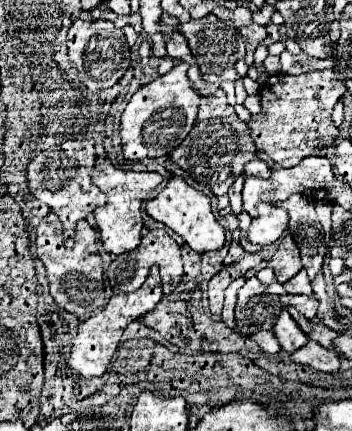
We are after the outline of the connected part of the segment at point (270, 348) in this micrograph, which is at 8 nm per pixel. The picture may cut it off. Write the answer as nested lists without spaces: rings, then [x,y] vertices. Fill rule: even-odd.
[[[262,332],[262,342],[258,342],[258,344],[260,344],[260,348],[264,352],[278,352],[280,350],[278,340],[276,340],[276,336],[272,332]],[[266,336],[270,336],[270,338],[266,338]]]

